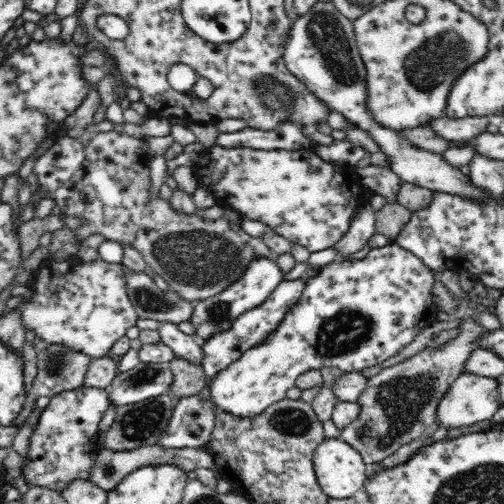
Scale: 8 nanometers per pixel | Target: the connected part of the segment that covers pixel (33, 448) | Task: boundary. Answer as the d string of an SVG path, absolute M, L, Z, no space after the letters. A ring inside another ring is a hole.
M85 385L52 397L48 406L37 418L32 434L28 439L26 454L22 457L21 477L26 486L29 488L32 486L47 487L48 490L62 495L66 486L70 486L72 482L76 482L76 480L90 481L90 476L92 476L90 470L94 468L94 458L102 449L98 447L100 422L102 422L104 414L108 412L110 405L106 390L94 389Z

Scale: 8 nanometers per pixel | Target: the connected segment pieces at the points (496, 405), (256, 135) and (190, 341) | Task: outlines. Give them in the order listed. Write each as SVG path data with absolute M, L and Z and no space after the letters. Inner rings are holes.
M460 374L452 383L452 387L438 403L435 420L444 430L454 428L470 428L478 422L493 421L494 414L502 406L498 397L498 385L495 378L480 378L473 374Z
M285 123L272 131L260 131L246 127L234 134L220 134L218 146L299 152L309 149L312 144L302 130L294 127L292 123Z
M166 323L159 329L161 340L170 346L177 358L187 360L191 367L202 367L204 349L198 345L192 335L182 333L175 323Z

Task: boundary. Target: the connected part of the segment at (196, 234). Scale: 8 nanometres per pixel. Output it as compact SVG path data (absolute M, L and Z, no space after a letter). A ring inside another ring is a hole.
M113 131L102 132L92 138L86 148L86 159L81 168L78 168L70 180L53 192L53 200L60 206L62 212L84 218L88 224L76 230L67 226L61 230L54 230L55 237L48 246L49 259L64 260L66 257L75 256L78 250L76 240L84 240L91 234L100 233L109 240L136 249L154 274L160 276L178 296L192 302L206 300L230 288L238 278L246 274L246 268L253 261L276 260L277 256L266 247L263 240L248 235L241 225L226 219L205 219L198 214L196 216L178 214L170 202L159 197L149 199L151 176L148 168L150 161L148 140L150 138L146 135L130 136L124 132Z

